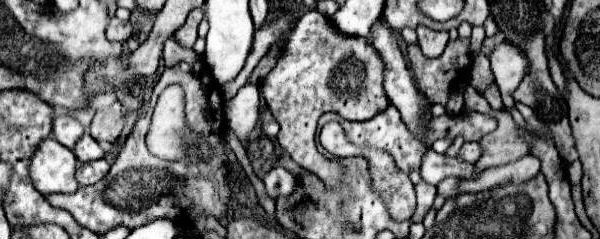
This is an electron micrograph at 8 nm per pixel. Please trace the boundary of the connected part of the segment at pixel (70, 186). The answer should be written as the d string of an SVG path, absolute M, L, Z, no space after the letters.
M48 138L42 140L34 152L36 154L32 154L28 170L38 192L42 194L76 192L78 188L78 182L74 178L76 156L72 150Z

